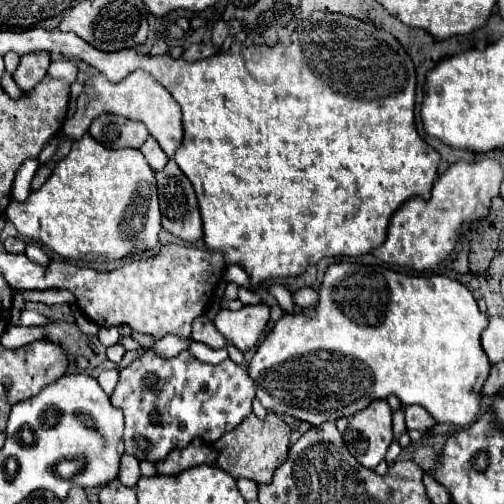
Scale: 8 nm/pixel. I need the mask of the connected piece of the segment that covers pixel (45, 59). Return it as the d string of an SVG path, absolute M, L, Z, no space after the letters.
M24 55L12 77L22 91L30 91L42 81L48 65L50 65L50 55Z

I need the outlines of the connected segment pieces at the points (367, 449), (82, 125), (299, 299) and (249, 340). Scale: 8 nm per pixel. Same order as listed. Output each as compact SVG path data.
M376 399L364 411L358 411L344 431L348 451L366 469L384 461L392 441L392 411L384 399Z
M134 71L128 77L124 77L120 83L110 83L104 75L90 77L84 83L82 95L78 97L78 105L76 105L74 117L64 121L62 131L70 139L80 139L88 131L92 119L96 119L104 111L122 115L122 117L132 119L132 121L142 121L146 125L148 133L160 143L160 147L164 149L164 153L170 159L172 159L176 147L182 143L182 113L180 113L180 105L174 101L174 97L160 83L156 83L144 71Z
M300 289L294 293L294 303L300 307L316 307L318 305L318 291L314 289Z
M258 303L244 305L240 311L220 309L214 319L214 325L232 345L236 345L240 351L248 351L258 343L268 319L270 309L264 303Z

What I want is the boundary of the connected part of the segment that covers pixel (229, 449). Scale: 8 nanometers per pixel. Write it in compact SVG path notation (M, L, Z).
M250 413L236 429L224 433L216 443L210 443L214 451L218 451L216 467L230 473L234 479L246 477L254 483L270 483L274 471L286 461L290 445L290 427L276 413L268 413L264 419L258 419Z

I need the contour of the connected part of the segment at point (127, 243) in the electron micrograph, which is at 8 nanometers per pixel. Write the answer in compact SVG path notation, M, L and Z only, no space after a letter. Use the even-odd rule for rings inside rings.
M86 133L80 141L72 143L68 157L56 163L48 181L38 191L34 191L26 203L12 201L8 205L6 217L14 223L22 237L38 241L42 243L42 247L72 261L84 258L88 258L88 262L103 262L108 259L120 261L132 253L142 253L160 247L158 233L162 225L154 171L150 169L150 165L138 149L112 151L102 147L90 133ZM136 197L138 211L126 211L136 201Z

